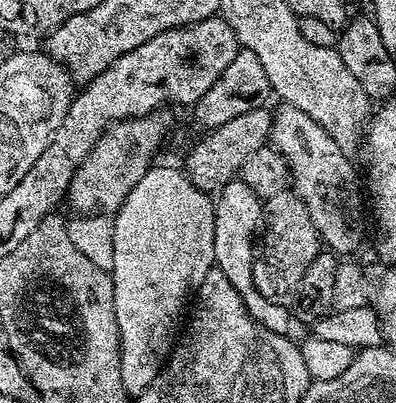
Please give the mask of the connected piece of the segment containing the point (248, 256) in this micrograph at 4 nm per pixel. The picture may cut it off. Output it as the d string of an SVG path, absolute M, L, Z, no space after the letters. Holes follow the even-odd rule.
M235 178L221 191L216 193L213 205L213 225L215 226L215 254L213 263L223 274L227 274L231 286L239 292L239 298L243 300L243 306L249 311L250 318L257 324L261 324L267 330L275 334L289 336L294 317L290 309L284 304L267 302L263 294L255 286L253 277L253 261L255 259L255 244L253 248L253 235L258 235L263 224L263 201L261 197L251 190L244 180ZM289 312L290 316L289 317Z

